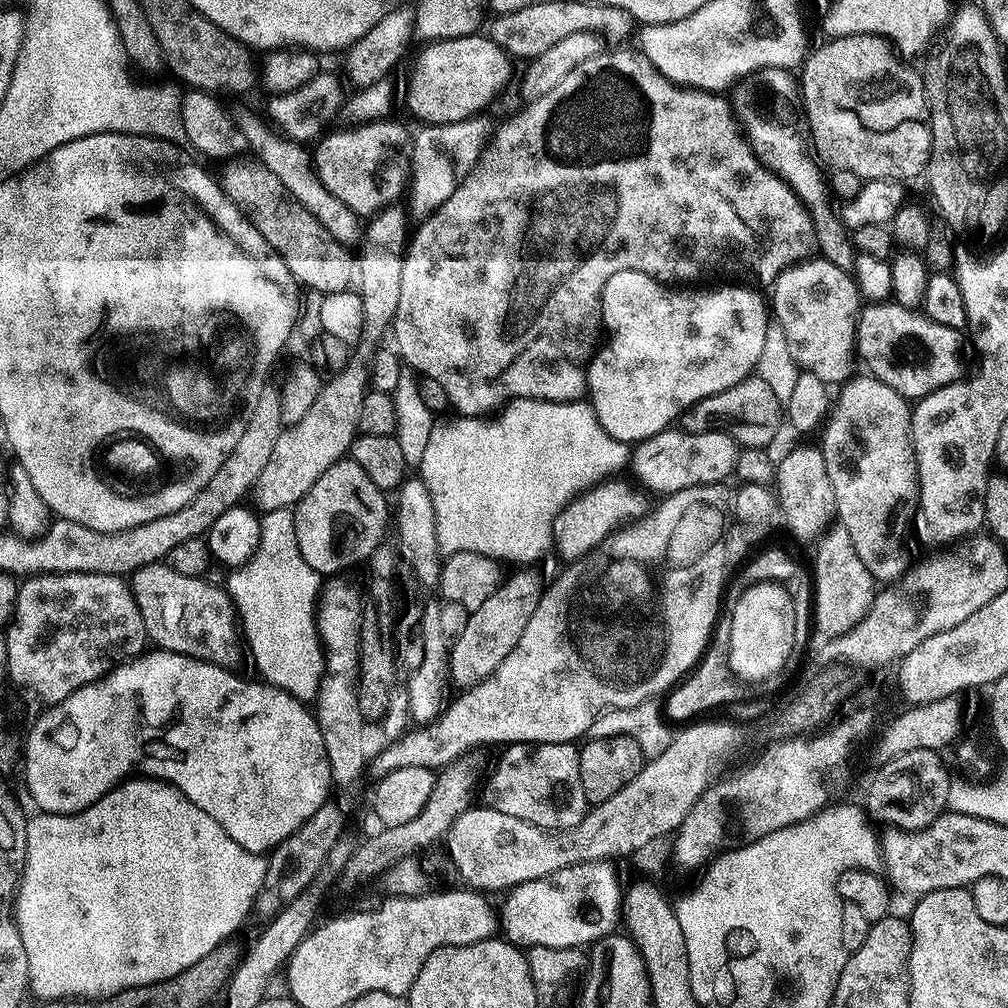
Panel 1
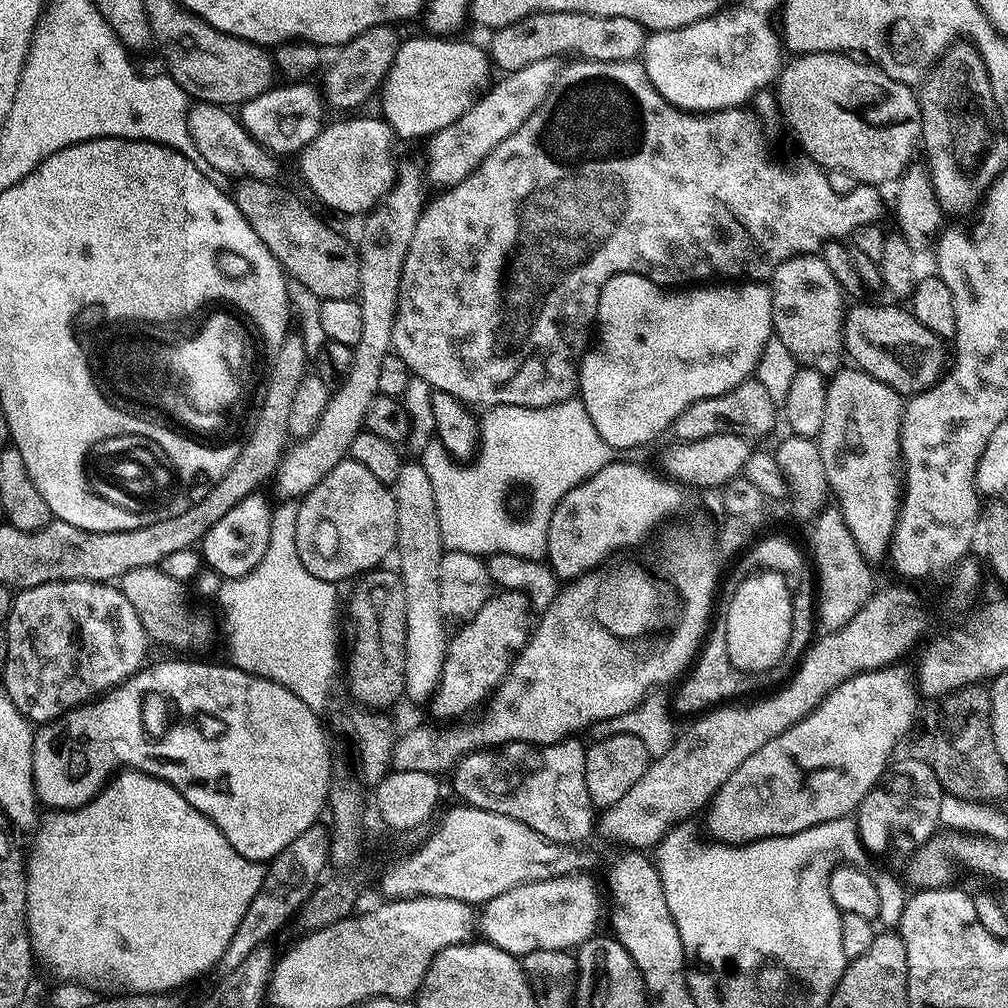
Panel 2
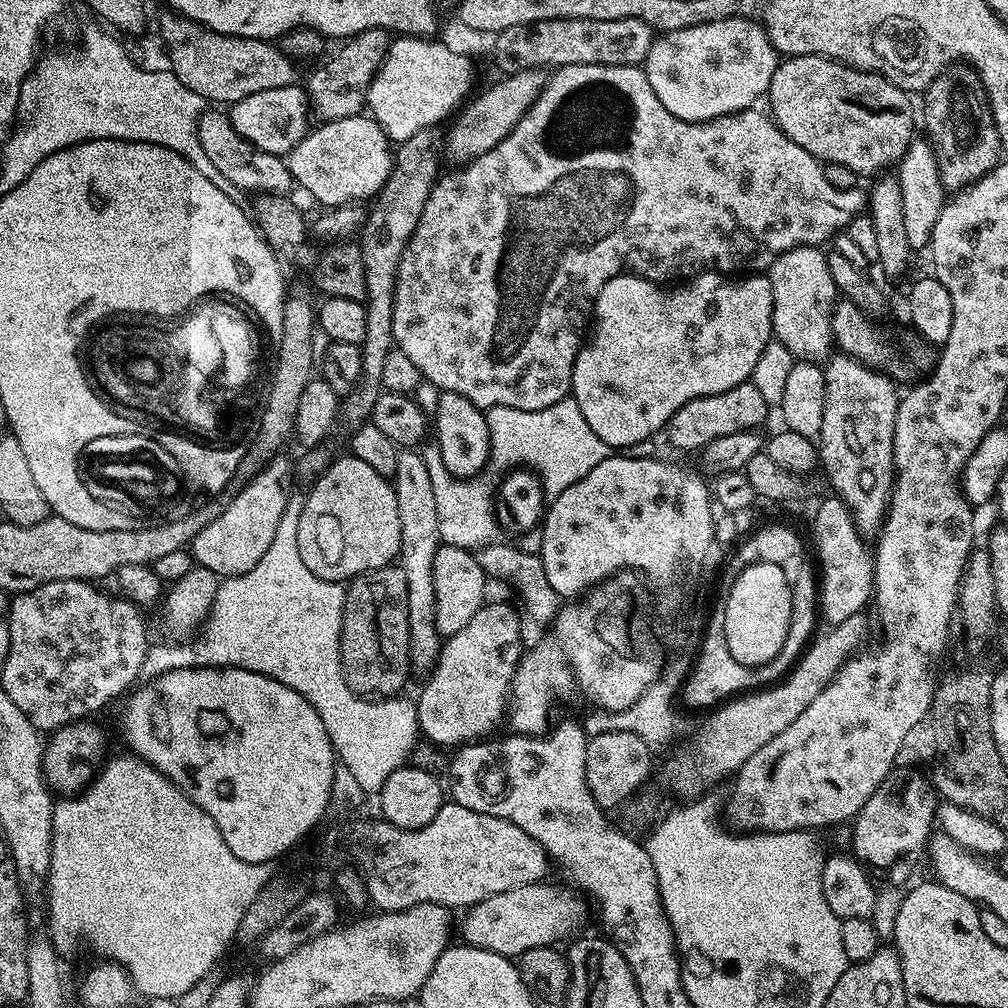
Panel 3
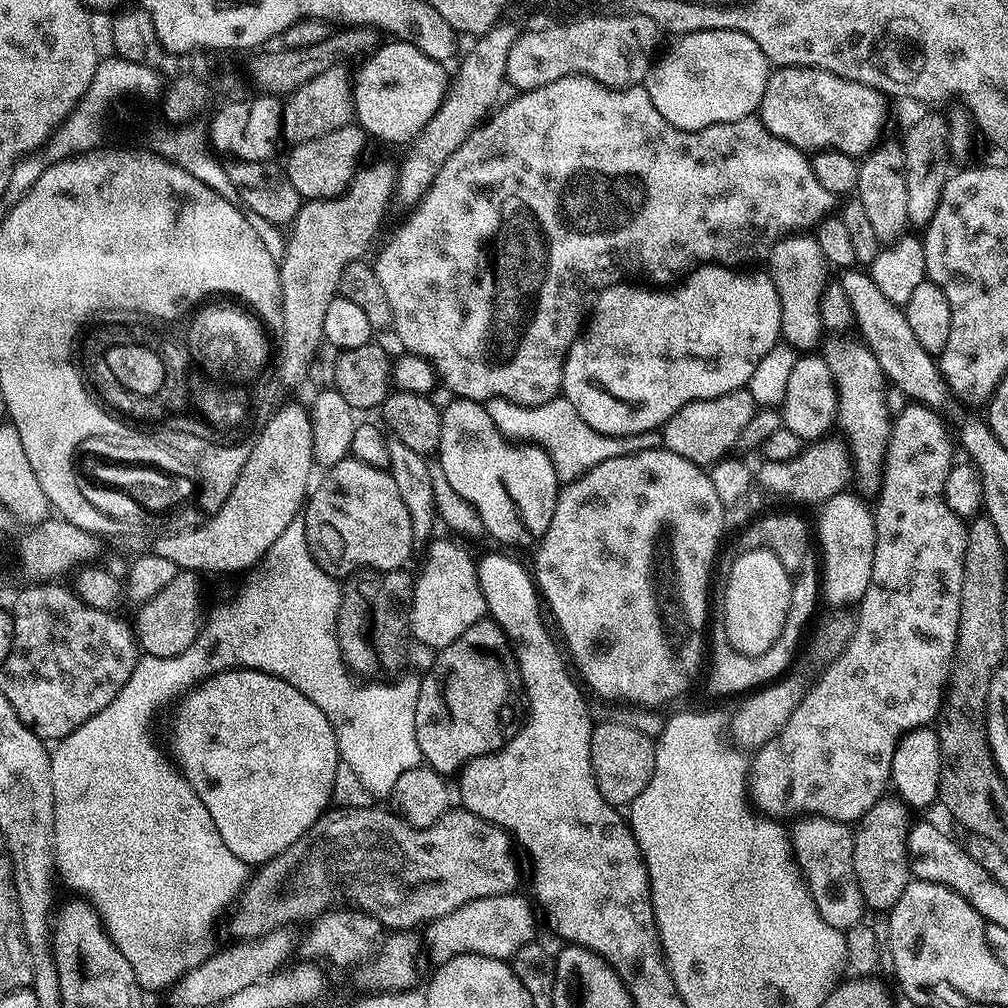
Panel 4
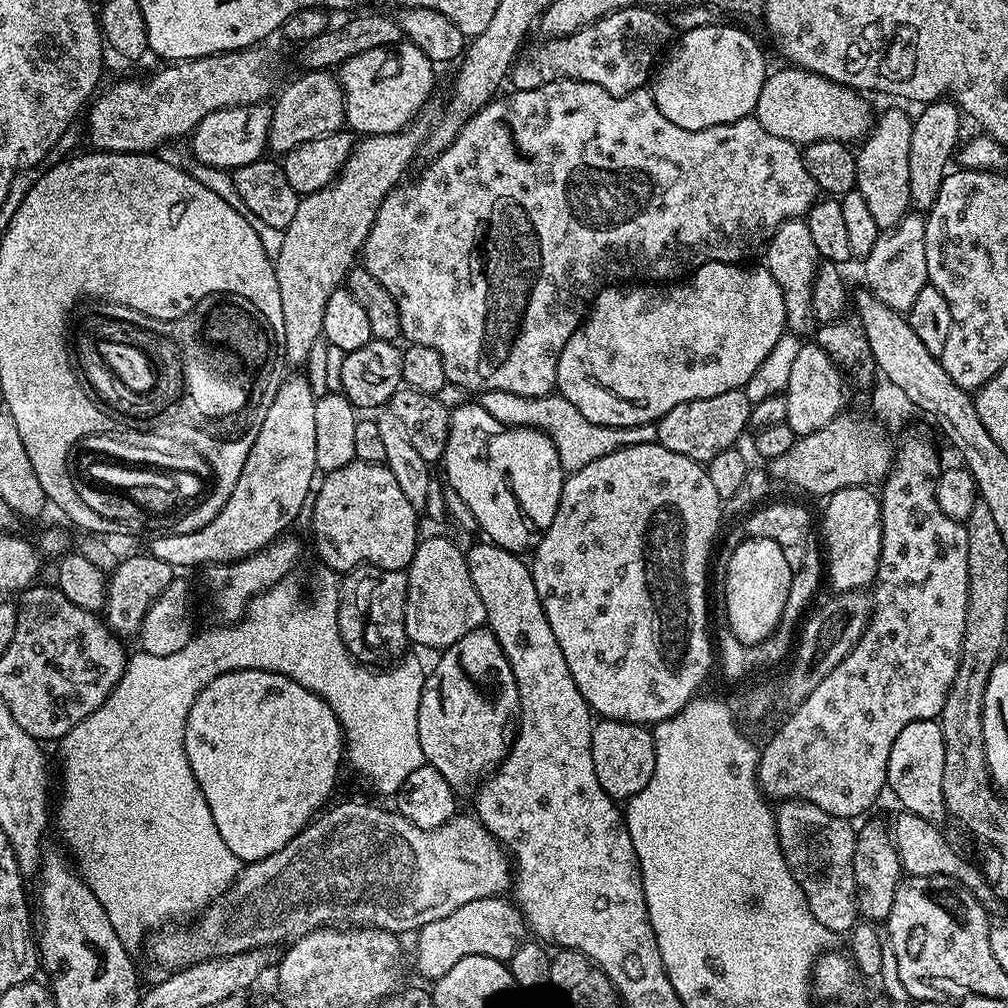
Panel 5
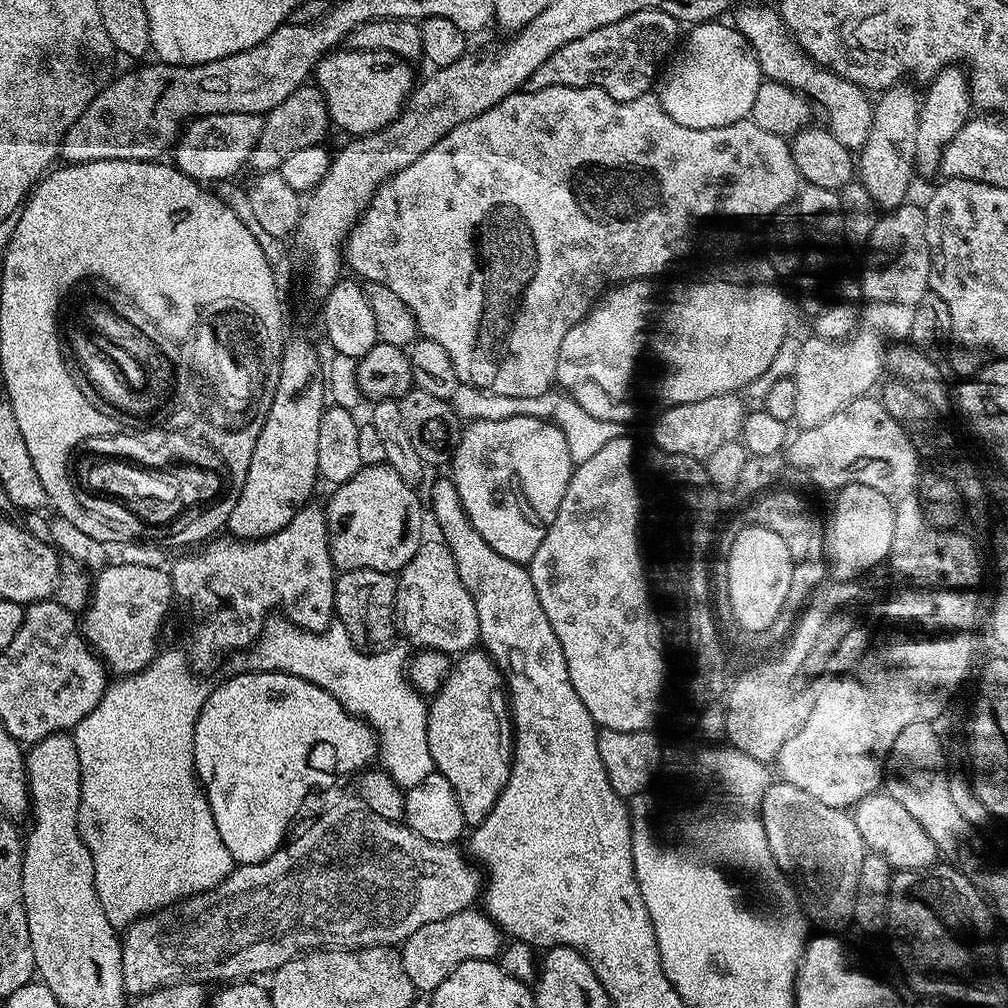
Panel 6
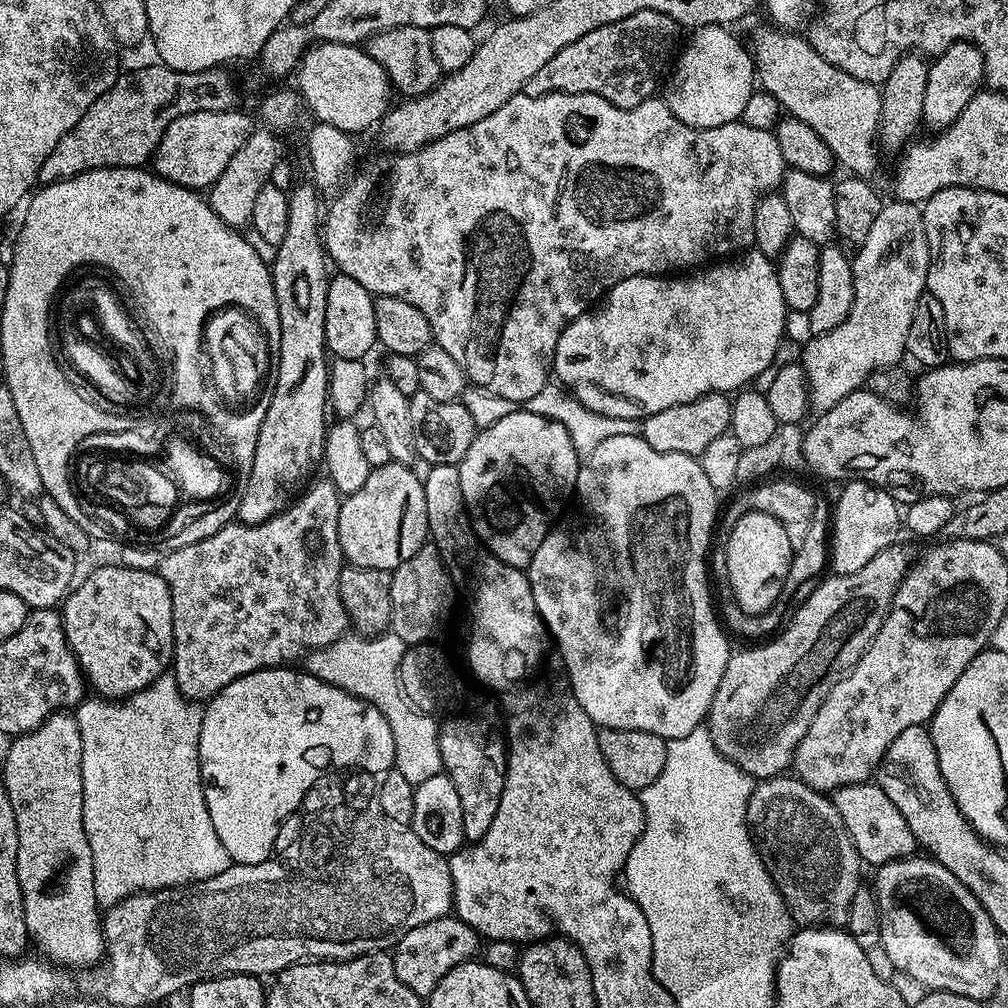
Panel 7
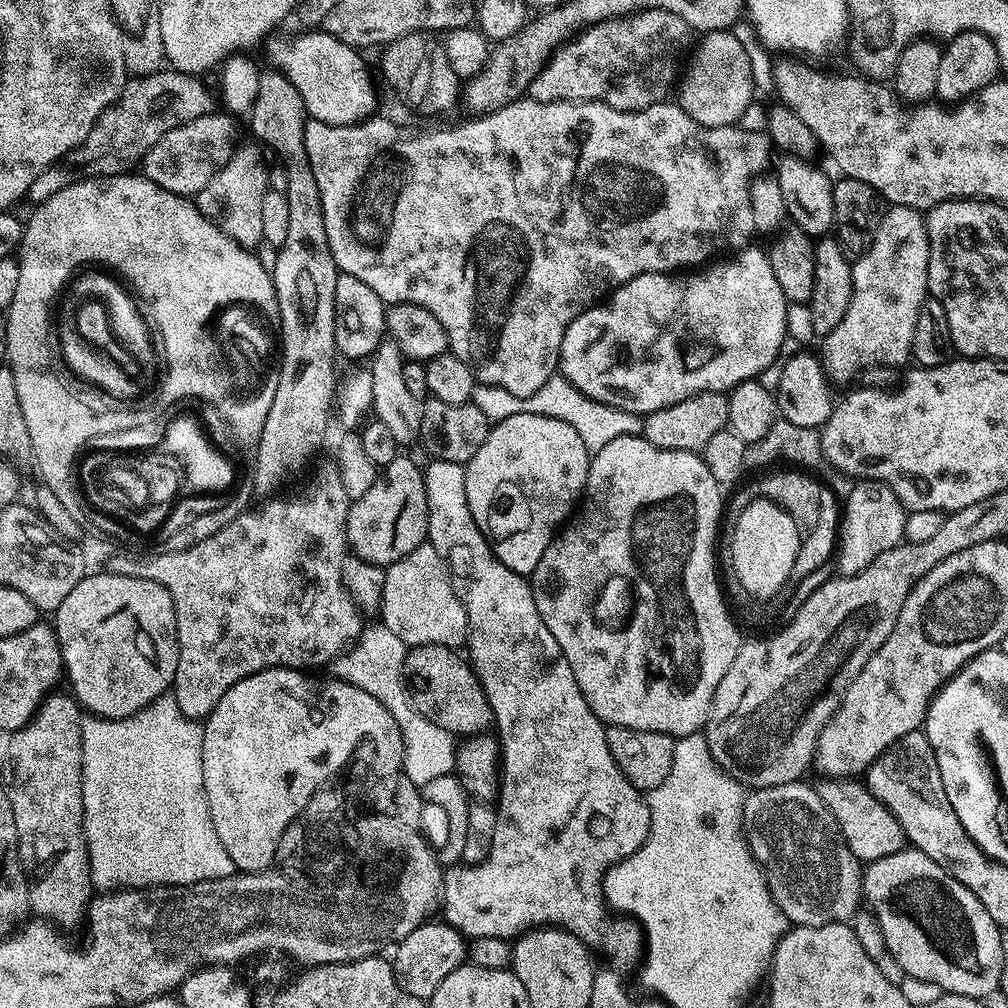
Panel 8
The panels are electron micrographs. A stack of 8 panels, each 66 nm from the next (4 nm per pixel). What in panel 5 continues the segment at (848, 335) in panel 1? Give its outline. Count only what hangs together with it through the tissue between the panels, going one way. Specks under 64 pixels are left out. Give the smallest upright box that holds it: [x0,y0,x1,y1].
[762,219,818,334]

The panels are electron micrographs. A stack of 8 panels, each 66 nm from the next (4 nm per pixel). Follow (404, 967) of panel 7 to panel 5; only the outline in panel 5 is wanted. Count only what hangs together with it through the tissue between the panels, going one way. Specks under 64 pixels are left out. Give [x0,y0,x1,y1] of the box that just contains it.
[415,896,526,982]

